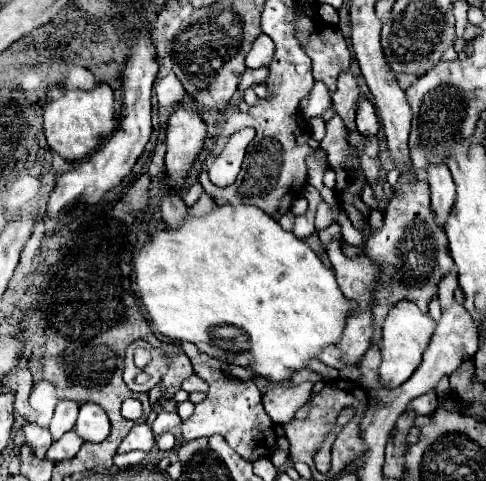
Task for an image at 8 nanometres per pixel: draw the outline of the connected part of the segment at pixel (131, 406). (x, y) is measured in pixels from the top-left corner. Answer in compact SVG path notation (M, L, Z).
M128 398L122 402L122 416L136 422L142 418L142 404L136 398Z

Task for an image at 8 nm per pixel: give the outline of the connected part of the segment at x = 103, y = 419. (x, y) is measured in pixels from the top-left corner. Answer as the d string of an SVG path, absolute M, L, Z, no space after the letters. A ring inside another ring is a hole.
M82 404L74 426L74 432L84 442L102 442L110 434L110 420L106 412L96 404Z

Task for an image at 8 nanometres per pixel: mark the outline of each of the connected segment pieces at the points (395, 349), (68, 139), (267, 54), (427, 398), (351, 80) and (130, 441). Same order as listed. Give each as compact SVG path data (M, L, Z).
M406 300L396 304L382 326L382 342L380 342L380 354L382 354L382 364L380 364L380 382L386 388L398 388L400 384L404 384L404 380L408 380L408 376L412 376L412 372L420 366L422 362L422 354L428 348L428 342L434 334L436 322L432 322L432 318L428 314L422 314L416 304L408 304Z
M98 82L92 90L64 90L56 100L50 100L44 108L44 134L48 146L66 160L86 158L96 146L114 130L114 94L106 82Z
M260 34L256 38L252 50L246 56L246 66L248 68L268 66L268 60L272 60L272 52L274 52L274 42L266 34Z
M426 392L426 394L422 394L422 396L418 396L416 400L412 400L410 404L408 404L408 408L406 408L406 412L416 412L416 414L420 414L420 416L428 416L428 414L432 414L434 410L436 410L436 406L438 406L438 396L436 396L436 392Z
M344 72L344 76L340 76L338 80L338 90L332 94L332 102L334 102L336 114L340 114L348 132L356 132L354 112L356 112L358 98L360 98L360 88L358 88L356 78L352 76L352 72Z
M136 422L132 426L132 430L128 432L128 436L122 440L118 452L132 452L132 450L142 450L142 452L150 452L150 448L154 446L154 434L152 428L146 422Z

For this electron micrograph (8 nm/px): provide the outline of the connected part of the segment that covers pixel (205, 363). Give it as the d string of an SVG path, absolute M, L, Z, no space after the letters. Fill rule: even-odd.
M180 342L180 346L188 354L194 372L210 384L208 398L196 404L194 414L182 422L184 440L196 440L196 438L220 434L240 456L244 456L250 462L256 460L258 456L268 456L268 452L272 452L276 445L277 434L274 434L272 430L274 424L266 416L266 410L262 406L262 394L254 384L254 372L210 358L204 352L200 352L192 342ZM260 444L264 444L266 450L258 450Z

